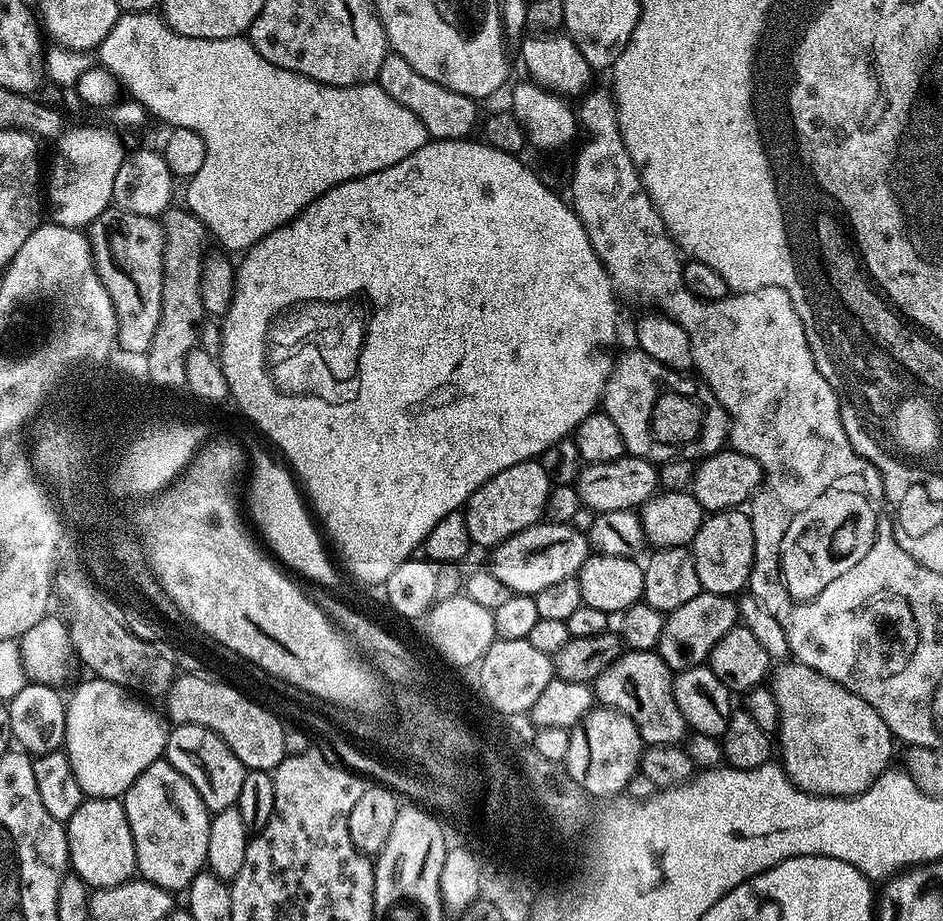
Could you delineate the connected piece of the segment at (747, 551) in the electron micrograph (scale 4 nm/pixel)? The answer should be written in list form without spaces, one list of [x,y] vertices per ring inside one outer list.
[[[729,510],[705,515],[698,534],[692,540],[690,551],[703,591],[719,596],[739,593],[750,578],[754,556],[754,530],[747,511]]]

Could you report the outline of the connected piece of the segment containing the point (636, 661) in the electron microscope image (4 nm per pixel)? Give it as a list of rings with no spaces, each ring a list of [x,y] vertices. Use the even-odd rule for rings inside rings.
[[[621,651],[613,664],[606,666],[594,682],[594,696],[605,708],[616,708],[634,726],[638,726],[641,741],[649,744],[679,745],[686,736],[686,723],[672,693],[674,673],[655,652]]]

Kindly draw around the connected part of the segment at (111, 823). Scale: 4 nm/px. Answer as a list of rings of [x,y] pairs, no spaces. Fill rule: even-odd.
[[[86,798],[66,821],[68,833],[68,858],[70,868],[81,876],[89,889],[114,888],[129,883],[137,875],[134,838],[130,834],[130,822],[119,799]]]

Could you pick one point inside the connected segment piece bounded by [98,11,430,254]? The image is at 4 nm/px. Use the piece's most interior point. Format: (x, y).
(275, 141)

